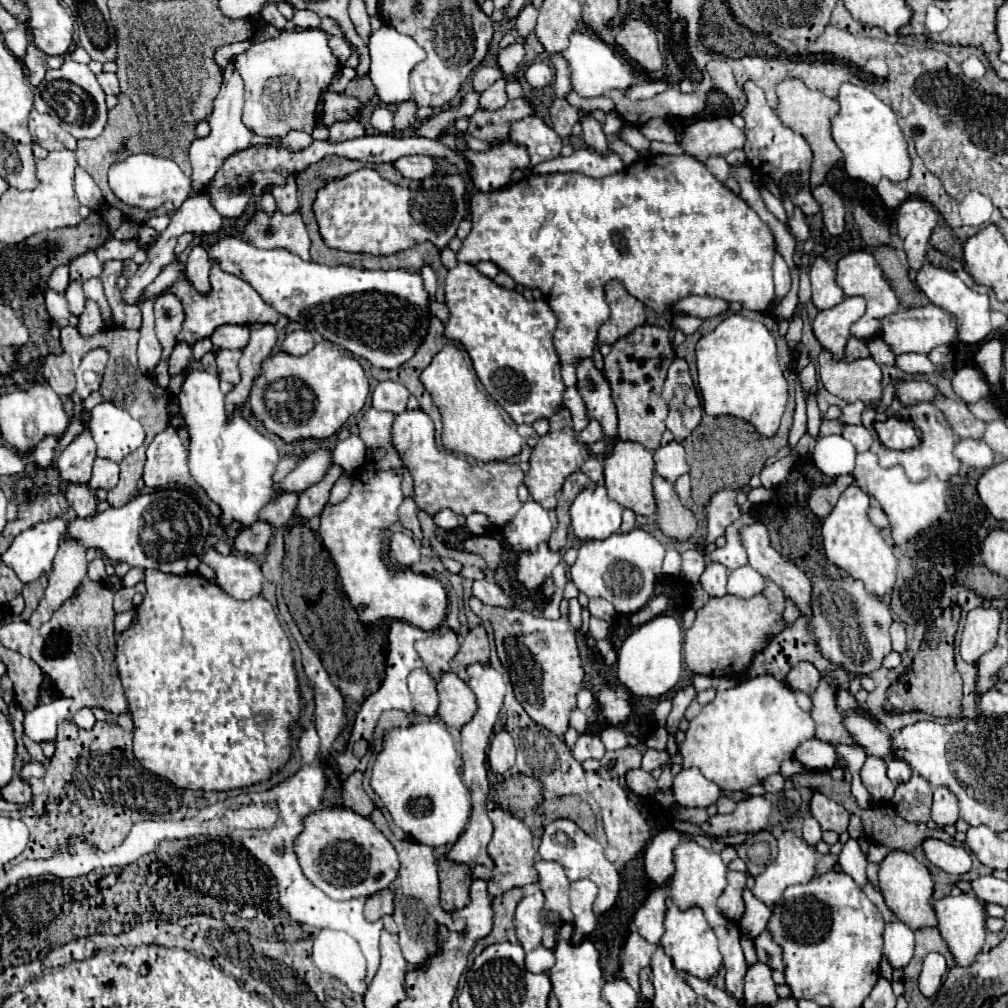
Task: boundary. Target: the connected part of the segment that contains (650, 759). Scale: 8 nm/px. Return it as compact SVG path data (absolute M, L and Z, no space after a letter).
M646 752L642 758L642 768L646 772L652 772L652 770L660 768L666 760L668 760L668 752Z

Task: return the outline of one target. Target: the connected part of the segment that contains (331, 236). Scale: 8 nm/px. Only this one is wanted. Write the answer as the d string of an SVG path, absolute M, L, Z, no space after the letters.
M362 168L322 186L314 200L314 216L326 246L336 250L388 256L426 240L442 250L466 214L464 194L466 184L460 174L430 176L412 190L384 180L374 168Z

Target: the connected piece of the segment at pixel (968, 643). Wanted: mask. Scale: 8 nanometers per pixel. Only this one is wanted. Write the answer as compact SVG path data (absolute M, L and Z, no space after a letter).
M974 608L966 616L960 654L964 662L974 664L980 656L994 648L1000 628L1000 612L996 608Z

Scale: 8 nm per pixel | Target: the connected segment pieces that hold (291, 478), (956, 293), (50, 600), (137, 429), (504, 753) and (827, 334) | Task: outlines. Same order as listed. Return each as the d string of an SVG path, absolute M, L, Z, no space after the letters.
M318 448L316 452L308 454L304 460L300 460L298 468L286 476L282 482L282 488L286 492L302 492L308 486L320 482L332 466L332 450L330 448Z
M924 264L916 276L916 286L930 298L932 304L952 312L960 320L960 342L964 344L978 344L992 332L990 324L990 298L988 294L980 294L972 288L968 288L954 272L948 272L944 268L936 268L932 264Z
M64 540L56 552L44 598L40 600L36 612L30 618L30 624L34 628L48 622L50 616L62 606L62 602L76 592L82 578L86 576L86 568L86 548L76 540Z
M102 402L92 408L90 434L98 446L98 456L116 464L144 442L142 424L112 402Z
M502 730L494 736L494 740L490 744L490 752L488 752L490 770L494 774L504 774L514 766L514 762L516 762L514 740L506 730Z
M844 298L838 306L818 312L814 320L814 336L834 354L836 360L844 358L844 348L850 338L850 328L864 316L866 302L862 298Z

